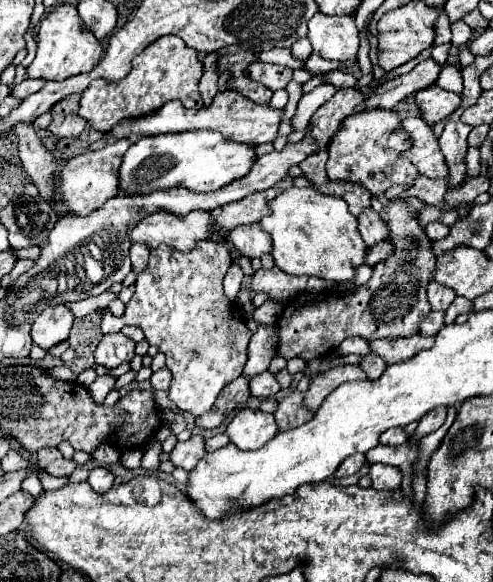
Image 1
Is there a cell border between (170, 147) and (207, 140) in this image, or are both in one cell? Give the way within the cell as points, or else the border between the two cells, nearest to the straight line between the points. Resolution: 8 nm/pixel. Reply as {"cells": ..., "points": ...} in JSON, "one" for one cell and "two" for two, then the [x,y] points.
{"cells":"one","points":[[188,149]]}

